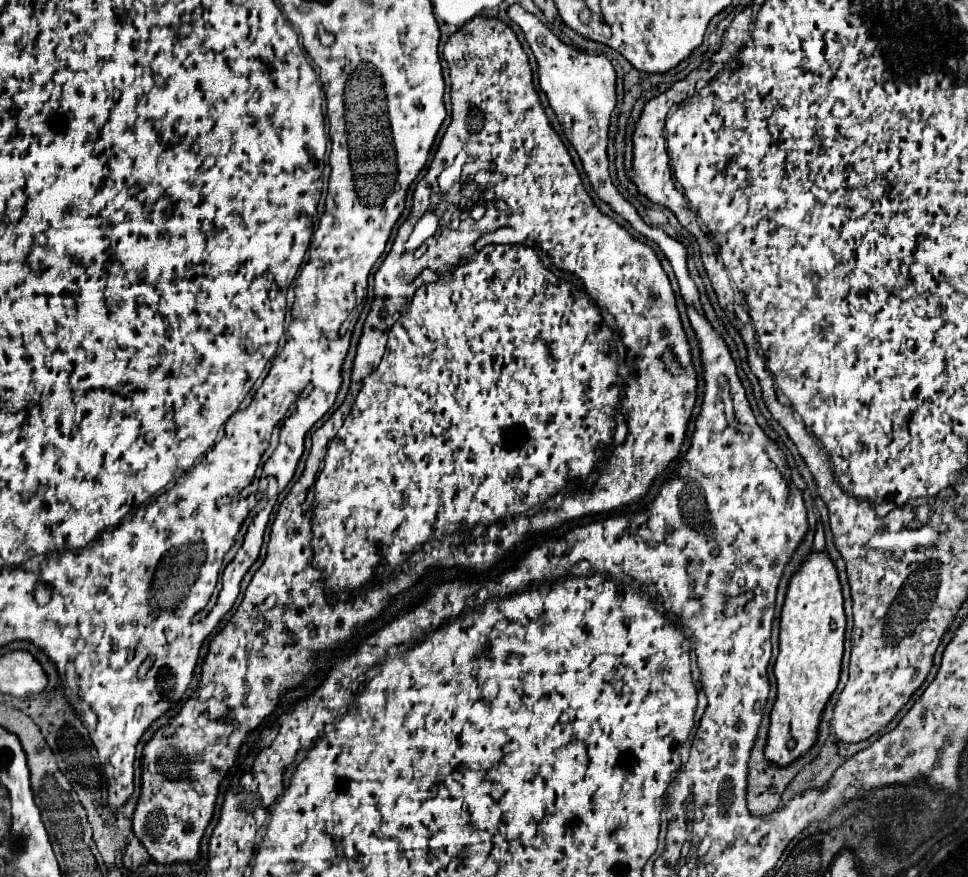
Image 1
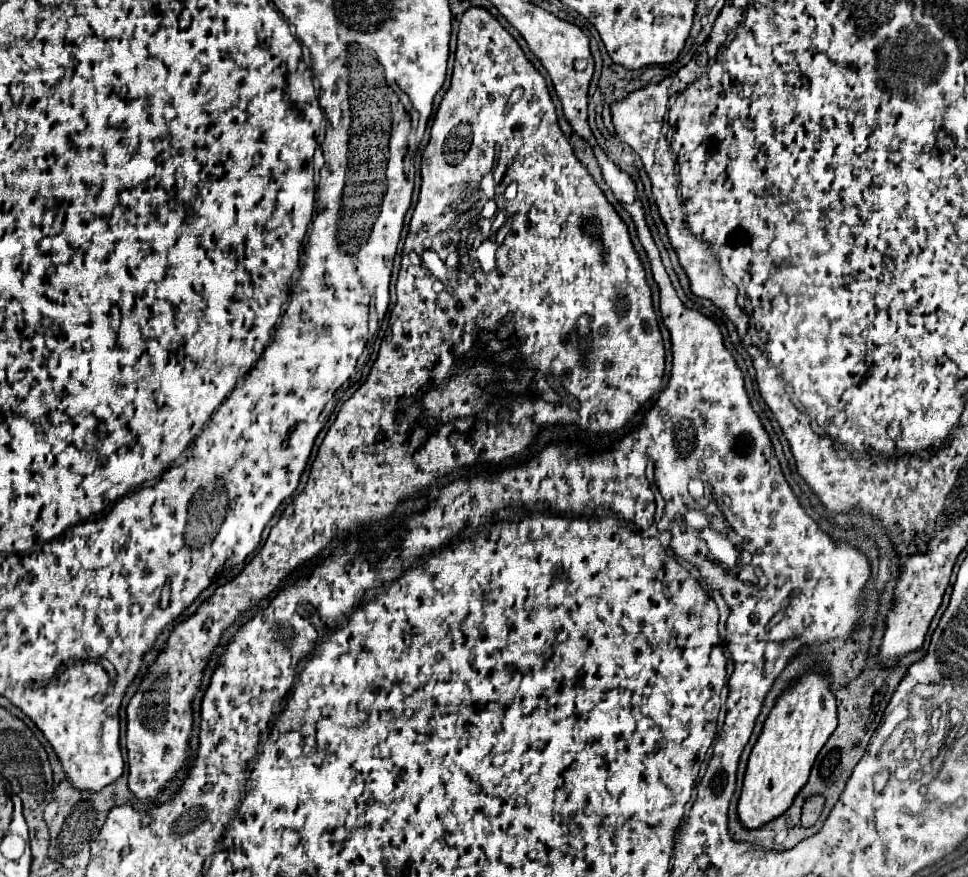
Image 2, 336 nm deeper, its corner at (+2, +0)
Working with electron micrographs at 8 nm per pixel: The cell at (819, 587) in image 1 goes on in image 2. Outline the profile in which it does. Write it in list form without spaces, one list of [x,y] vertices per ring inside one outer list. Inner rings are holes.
[[[824,668],[800,676],[772,708],[764,730],[750,754],[742,794],[738,800],[738,818],[744,828],[760,828],[782,816],[796,794],[808,782],[812,764],[836,728],[836,700],[830,692],[830,678]]]

